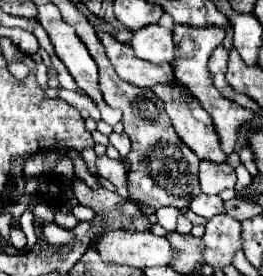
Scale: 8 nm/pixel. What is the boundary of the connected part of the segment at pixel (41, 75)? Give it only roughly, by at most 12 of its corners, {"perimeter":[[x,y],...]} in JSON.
{"perimeter":[[39,54],[30,56],[36,64],[36,80],[39,86],[49,88],[47,66]]}

